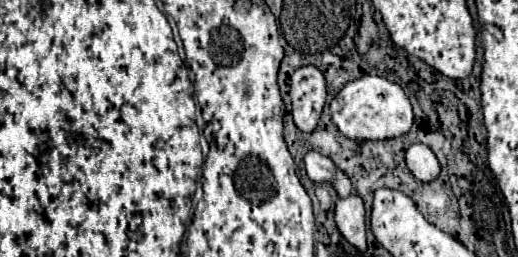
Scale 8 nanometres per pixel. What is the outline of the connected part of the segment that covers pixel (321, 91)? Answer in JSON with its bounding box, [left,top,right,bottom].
[291,65,327,133]

